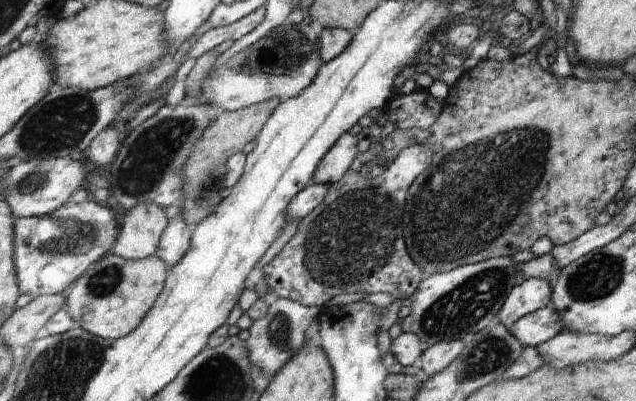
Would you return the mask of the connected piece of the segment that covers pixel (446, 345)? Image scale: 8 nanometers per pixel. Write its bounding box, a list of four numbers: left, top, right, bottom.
[421,340,465,377]

